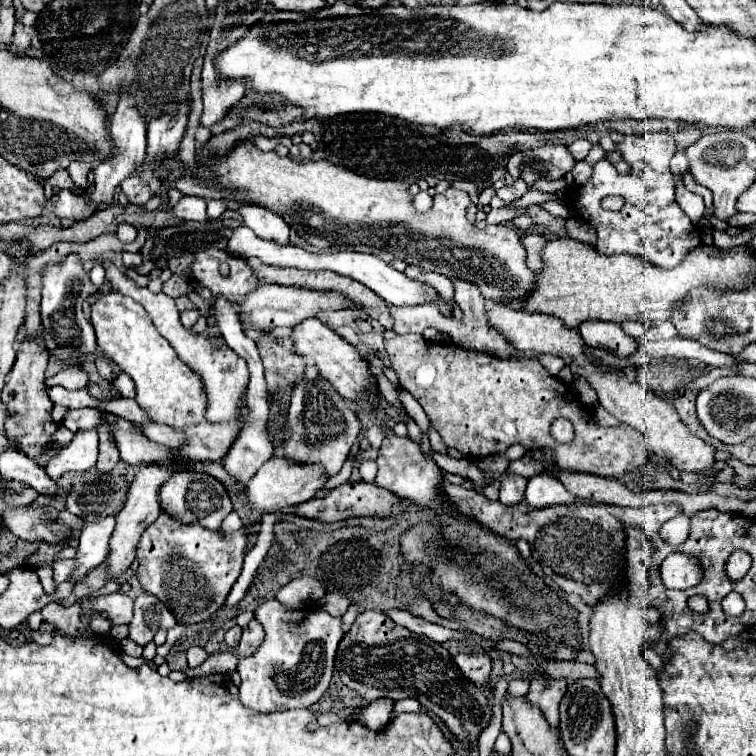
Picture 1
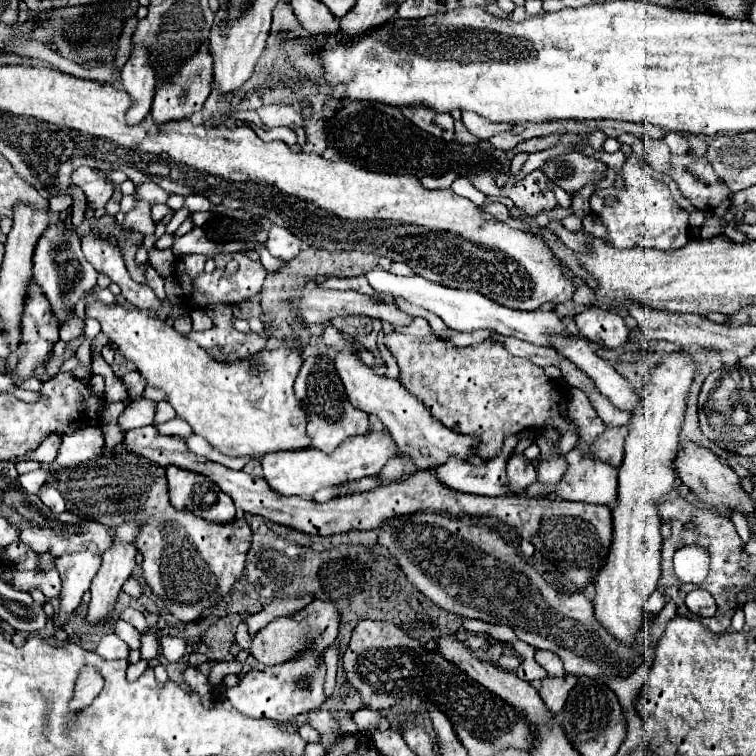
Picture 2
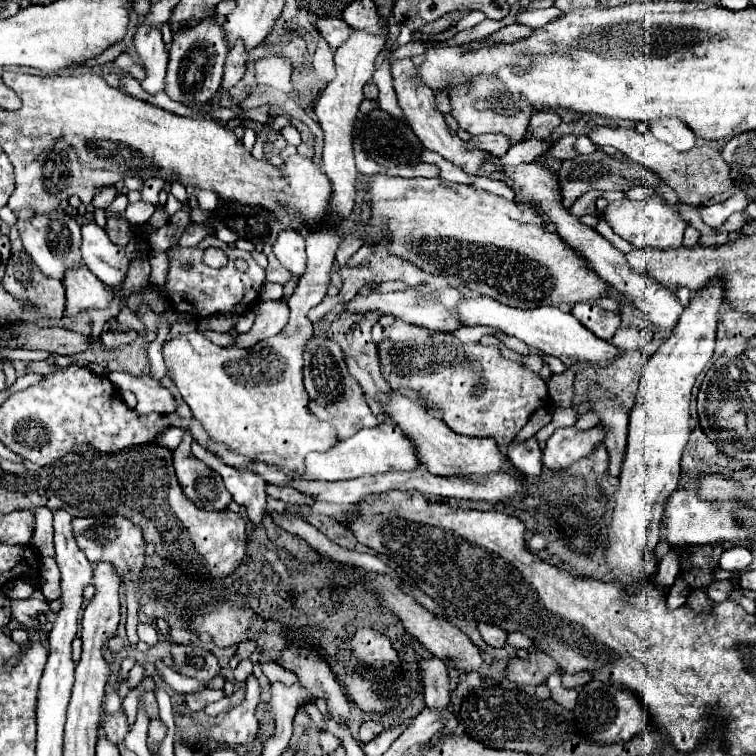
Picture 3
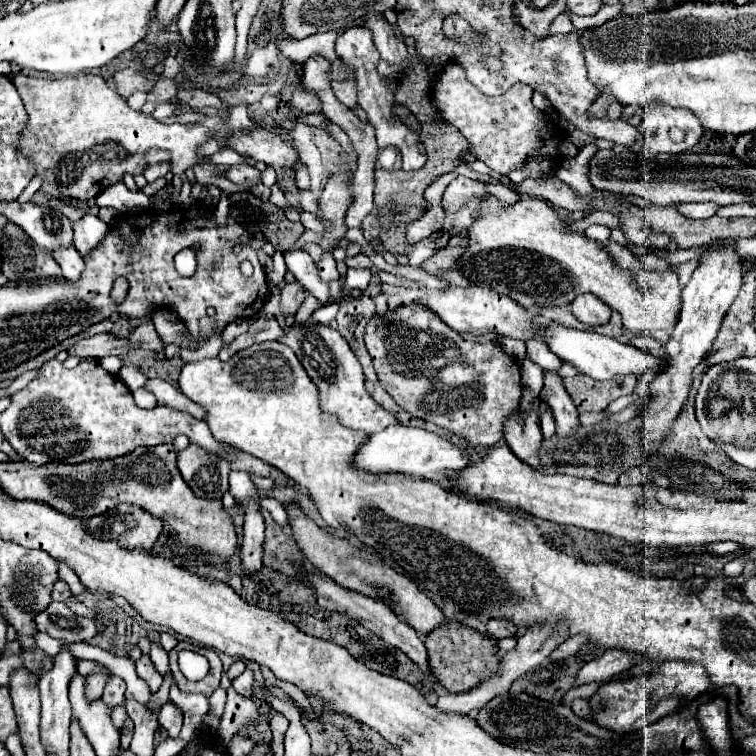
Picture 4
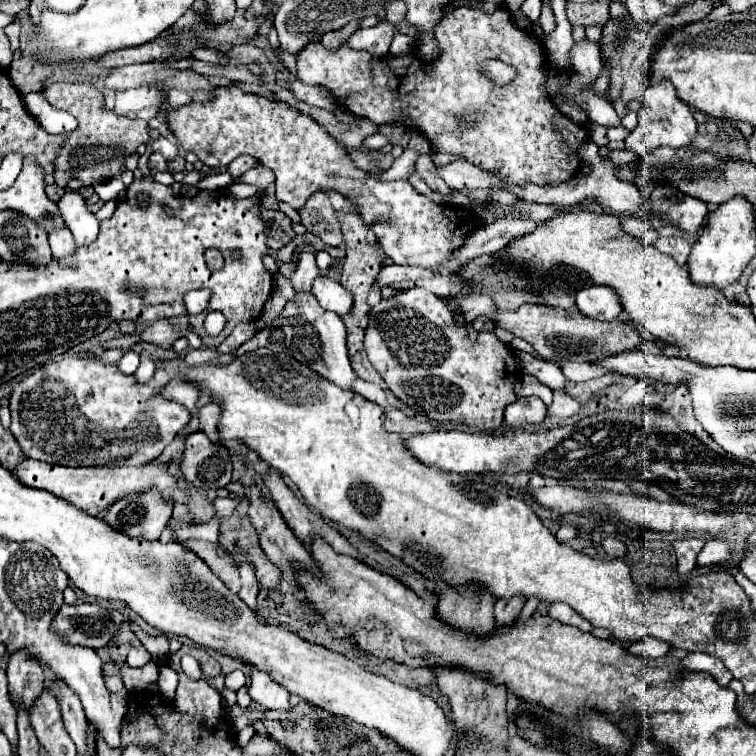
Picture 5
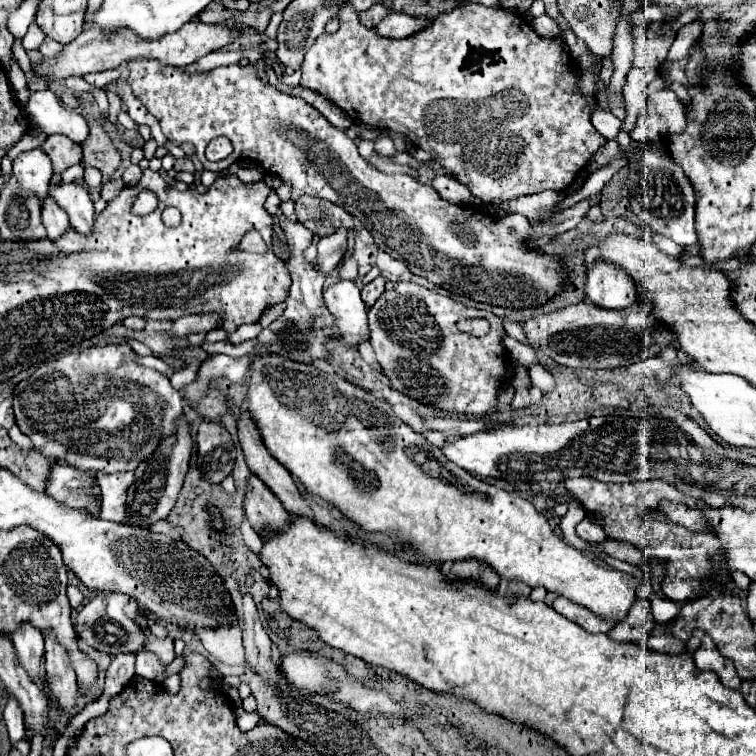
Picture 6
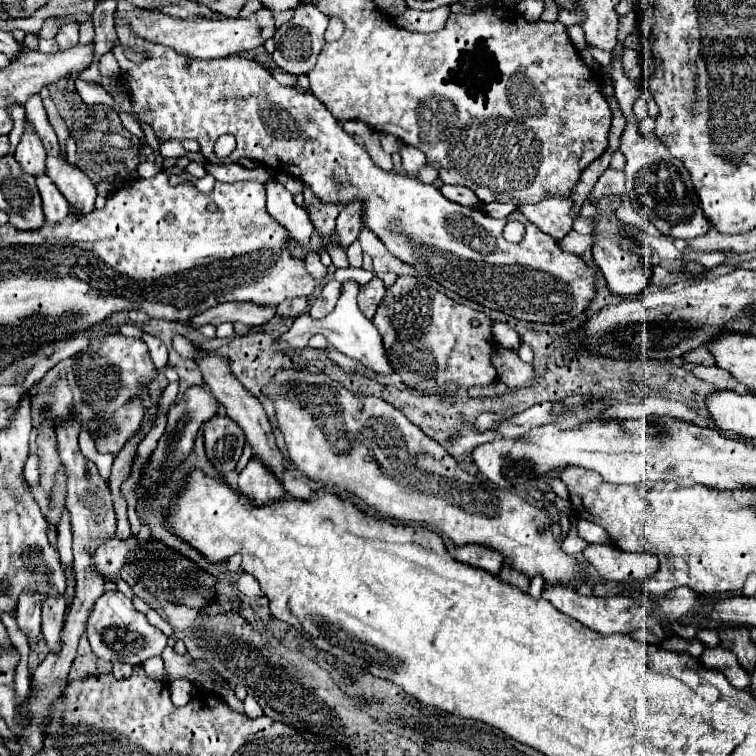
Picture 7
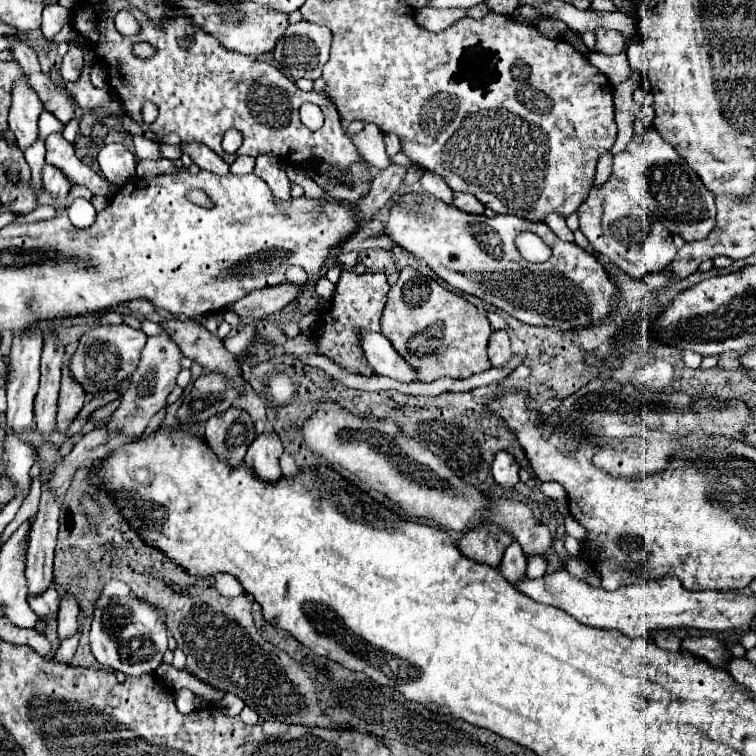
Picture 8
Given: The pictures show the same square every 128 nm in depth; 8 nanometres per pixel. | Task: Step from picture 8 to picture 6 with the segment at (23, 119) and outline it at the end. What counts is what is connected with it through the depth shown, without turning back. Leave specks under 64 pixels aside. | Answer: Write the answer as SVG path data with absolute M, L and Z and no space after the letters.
M40 148L22 152L14 158L14 176L22 190L32 190L40 200L48 194L48 184L52 178L52 162L48 154Z

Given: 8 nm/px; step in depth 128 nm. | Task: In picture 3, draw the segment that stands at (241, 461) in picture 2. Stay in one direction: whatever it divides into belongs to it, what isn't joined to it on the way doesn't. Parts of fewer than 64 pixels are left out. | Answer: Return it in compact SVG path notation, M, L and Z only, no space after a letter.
M382 422L376 428L360 430L348 440L338 442L330 452L312 452L306 458L306 474L296 478L306 480L348 480L348 478L360 478L364 474L384 474L384 472L406 472L416 470L420 466L420 460L416 456L416 448L410 442L410 438L404 436L404 432L394 422Z

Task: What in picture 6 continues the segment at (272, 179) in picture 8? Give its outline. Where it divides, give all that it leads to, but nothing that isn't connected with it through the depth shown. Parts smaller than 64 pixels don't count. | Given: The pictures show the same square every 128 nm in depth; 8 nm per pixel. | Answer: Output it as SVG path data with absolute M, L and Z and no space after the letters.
M270 194L268 200L266 200L266 212L268 212L270 216L274 216L274 218L278 220L278 224L282 226L282 230L284 230L284 234L286 234L286 238L288 238L290 252L292 252L292 256L290 256L290 260L288 260L288 270L290 270L290 274L292 274L294 284L292 284L290 296L288 296L288 300L286 300L288 308L284 310L284 314L282 314L278 320L274 320L268 328L264 328L264 330L260 332L260 336L254 338L254 340L242 342L242 344L238 344L238 346L232 346L228 340L224 340L224 342L214 342L214 344L206 342L206 352L208 352L208 354L228 354L228 356L238 358L238 356L250 354L258 342L266 342L266 344L270 344L270 348L272 348L276 354L286 356L286 358L306 354L312 362L316 362L316 360L324 360L324 356L326 356L324 346L326 346L326 342L330 342L330 340L324 336L324 330L322 330L322 328L324 328L324 326L330 326L330 324L334 322L332 316L326 312L326 306L324 306L324 300L322 300L322 286L324 286L326 276L318 270L318 266L314 266L312 262L308 262L308 260L304 258L306 248L312 244L314 232L308 230L308 228L306 228L302 222L298 222L298 220L296 220L296 222L294 222L294 220L288 220L288 218L282 214L280 204L282 204L282 200L278 198L278 194Z

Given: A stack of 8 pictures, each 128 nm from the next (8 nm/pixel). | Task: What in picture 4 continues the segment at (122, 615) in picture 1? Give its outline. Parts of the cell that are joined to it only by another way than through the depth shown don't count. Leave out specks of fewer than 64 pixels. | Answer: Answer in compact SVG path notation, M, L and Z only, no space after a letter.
M152 644L152 650L150 650L150 658L154 662L154 668L162 674L162 676L168 676L170 674L170 666L168 666L168 654L164 648L158 648L156 644Z

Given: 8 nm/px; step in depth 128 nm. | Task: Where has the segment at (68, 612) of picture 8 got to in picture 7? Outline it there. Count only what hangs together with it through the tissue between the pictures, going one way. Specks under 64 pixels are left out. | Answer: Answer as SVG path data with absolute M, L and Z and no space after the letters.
M66 510L58 524L58 552L60 552L60 562L68 572L68 568L72 568L72 530L70 530L70 516Z

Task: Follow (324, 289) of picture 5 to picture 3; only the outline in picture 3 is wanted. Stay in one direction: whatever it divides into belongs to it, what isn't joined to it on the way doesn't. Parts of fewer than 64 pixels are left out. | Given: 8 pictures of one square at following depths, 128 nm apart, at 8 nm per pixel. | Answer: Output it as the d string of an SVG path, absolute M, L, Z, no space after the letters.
M294 230L282 232L274 244L274 254L284 264L284 268L288 268L294 276L298 278L304 276L306 252L304 252L304 238L298 232Z

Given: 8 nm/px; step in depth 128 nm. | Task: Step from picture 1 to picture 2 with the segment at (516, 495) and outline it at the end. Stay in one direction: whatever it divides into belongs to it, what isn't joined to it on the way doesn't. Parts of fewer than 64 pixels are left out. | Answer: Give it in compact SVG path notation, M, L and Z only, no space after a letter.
M514 452L508 460L508 482L510 482L510 488L514 490L514 494L522 494L530 484L534 484L538 480L538 474L536 474L536 466L524 458L524 454L518 454Z

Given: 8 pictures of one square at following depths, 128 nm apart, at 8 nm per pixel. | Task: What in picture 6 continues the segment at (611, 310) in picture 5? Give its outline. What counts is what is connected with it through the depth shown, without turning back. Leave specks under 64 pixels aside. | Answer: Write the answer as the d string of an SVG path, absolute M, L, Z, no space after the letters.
M596 260L588 270L586 296L594 306L622 310L636 300L638 288L634 280L622 268L618 268L618 264Z

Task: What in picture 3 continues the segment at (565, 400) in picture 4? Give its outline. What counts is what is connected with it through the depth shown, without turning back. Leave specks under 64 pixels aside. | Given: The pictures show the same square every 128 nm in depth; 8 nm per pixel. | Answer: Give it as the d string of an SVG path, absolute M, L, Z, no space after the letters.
M602 424L590 430L578 430L576 426L558 428L546 440L544 466L550 470L576 466L578 460L592 454L594 448L604 442L604 438L606 438L606 430Z

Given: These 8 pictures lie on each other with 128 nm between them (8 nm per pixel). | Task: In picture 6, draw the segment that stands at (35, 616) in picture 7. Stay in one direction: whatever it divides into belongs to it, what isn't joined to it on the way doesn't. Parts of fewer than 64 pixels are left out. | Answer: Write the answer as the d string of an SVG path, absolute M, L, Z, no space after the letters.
M26 622L12 632L12 642L16 646L20 664L24 666L28 676L32 680L36 680L40 676L40 660L44 654L42 632L38 632L38 628L34 628L32 624Z

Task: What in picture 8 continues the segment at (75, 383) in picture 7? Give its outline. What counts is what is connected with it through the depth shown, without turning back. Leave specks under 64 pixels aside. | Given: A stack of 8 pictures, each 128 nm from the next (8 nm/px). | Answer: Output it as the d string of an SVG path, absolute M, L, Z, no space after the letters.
M110 324L110 326L96 326L88 330L76 348L76 354L70 362L70 372L74 372L74 378L86 388L86 394L100 394L104 390L116 390L116 384L134 372L138 364L140 350L146 344L146 334L142 330L136 330L128 324Z

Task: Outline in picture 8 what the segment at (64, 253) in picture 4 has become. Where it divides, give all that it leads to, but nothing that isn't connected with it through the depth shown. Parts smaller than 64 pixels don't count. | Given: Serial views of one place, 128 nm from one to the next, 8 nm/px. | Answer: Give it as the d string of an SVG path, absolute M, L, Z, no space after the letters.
M46 164L44 170L42 170L42 180L44 180L44 188L54 196L54 202L52 206L58 208L58 210L64 210L62 202L64 198L68 196L68 190L70 190L70 180L52 164Z

